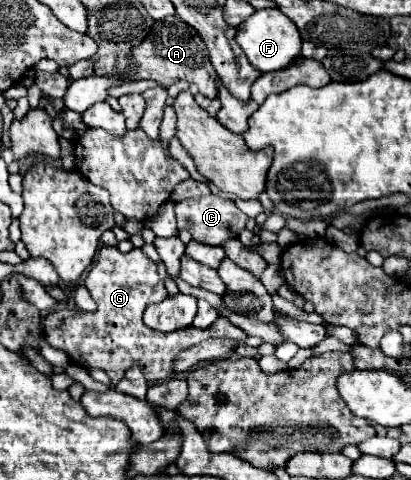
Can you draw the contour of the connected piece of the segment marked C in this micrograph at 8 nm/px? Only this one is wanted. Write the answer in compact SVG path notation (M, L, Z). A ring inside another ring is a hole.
M218 195L178 201L174 207L176 207L178 229L190 231L194 241L200 241L200 243L206 243L206 245L222 245L230 237L238 237L246 229L246 221L248 221L248 215L244 215L236 207L234 201L218 197Z

